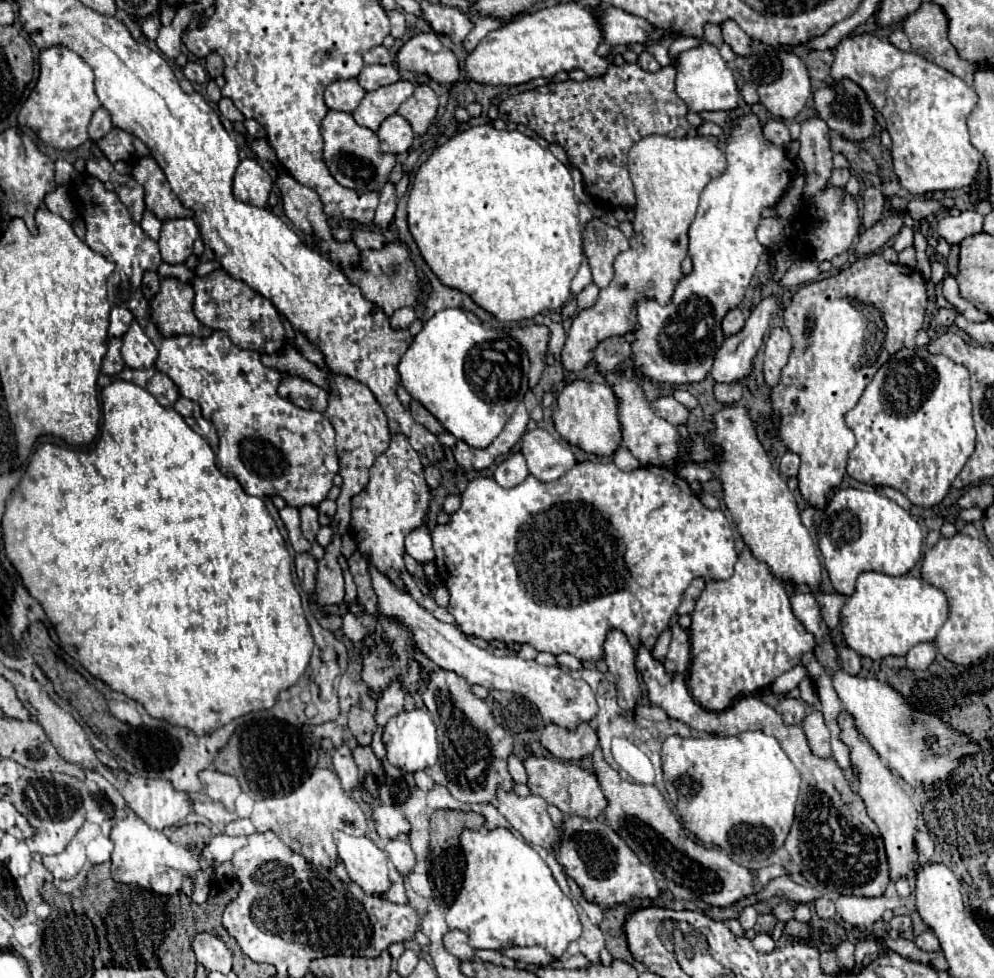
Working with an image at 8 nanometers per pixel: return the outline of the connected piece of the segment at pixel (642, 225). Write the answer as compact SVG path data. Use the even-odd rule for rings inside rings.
M646 136L638 140L628 154L628 166L630 166L630 178L634 182L636 190L636 218L634 218L634 236L630 238L630 250L618 254L614 262L614 278L608 288L600 290L600 296L594 306L582 310L578 318L572 322L572 328L568 332L566 344L562 348L562 364L566 370L582 370L588 362L592 362L592 348L610 338L610 336L622 336L628 332L638 330L636 320L636 302L640 298L654 298L660 304L666 306L674 294L674 286L684 278L682 274L682 260L688 256L688 226L694 220L696 208L698 208L698 196L706 188L706 184L718 174L724 174L726 170L726 156L718 150L712 138L706 136L694 136L694 138L668 138L668 136Z

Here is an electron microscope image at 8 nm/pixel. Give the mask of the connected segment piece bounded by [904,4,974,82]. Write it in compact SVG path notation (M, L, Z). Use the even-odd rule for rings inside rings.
M922 4L918 12L904 20L904 32L912 42L912 52L952 72L964 82L972 82L974 66L962 60L946 36L946 16L936 4Z

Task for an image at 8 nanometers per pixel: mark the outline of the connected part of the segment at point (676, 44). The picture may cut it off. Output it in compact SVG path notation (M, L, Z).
M686 36L676 38L676 40L672 42L672 46L670 46L670 56L676 56L676 54L680 54L680 52L684 52L684 50L694 48L694 46L698 46L698 40L696 40L696 38L686 38Z

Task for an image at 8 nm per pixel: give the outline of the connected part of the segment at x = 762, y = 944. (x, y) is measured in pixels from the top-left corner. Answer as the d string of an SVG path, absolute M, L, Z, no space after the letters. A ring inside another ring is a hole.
M758 932L752 942L754 942L754 948L758 952L772 952L776 948L776 942L772 940L772 936L770 934L764 934L764 932Z

